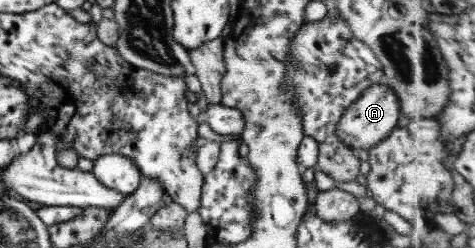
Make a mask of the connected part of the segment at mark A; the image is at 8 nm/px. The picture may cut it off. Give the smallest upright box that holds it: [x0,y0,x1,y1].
[334,81,400,152]

